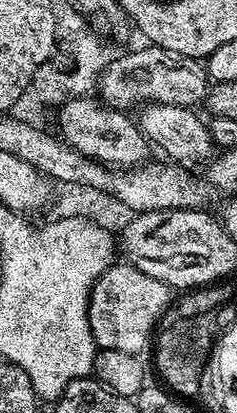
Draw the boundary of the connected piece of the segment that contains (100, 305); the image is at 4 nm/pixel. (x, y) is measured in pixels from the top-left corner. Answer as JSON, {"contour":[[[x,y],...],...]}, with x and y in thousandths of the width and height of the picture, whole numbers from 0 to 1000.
{"contour":[[[532,632],[489,634],[392,690],[376,719],[376,797],[401,818],[405,843],[511,845],[511,855],[586,860],[641,828],[675,772],[726,731],[726,697],[595,661],[595,651]]]}

